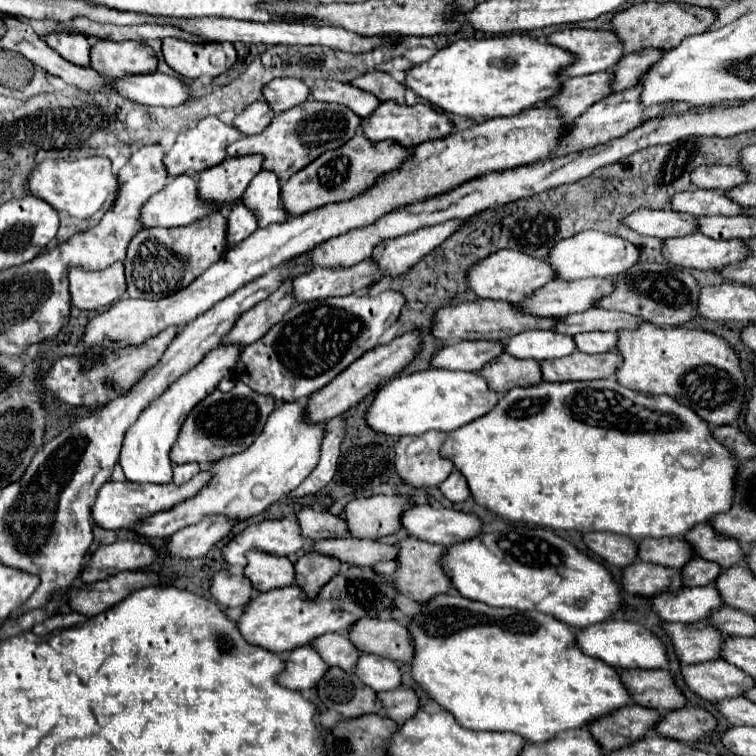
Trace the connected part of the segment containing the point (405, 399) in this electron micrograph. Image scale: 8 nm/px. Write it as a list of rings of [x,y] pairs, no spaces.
[[[429,368],[413,374],[401,374],[389,380],[375,396],[367,420],[371,428],[387,436],[423,434],[427,430],[453,432],[483,414],[491,412],[499,402],[499,394],[489,388],[487,380],[479,372],[459,372]]]

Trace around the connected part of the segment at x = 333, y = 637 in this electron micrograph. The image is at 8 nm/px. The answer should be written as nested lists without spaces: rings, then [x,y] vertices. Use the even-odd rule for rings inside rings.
[[[327,634],[319,640],[313,640],[311,646],[323,656],[329,666],[339,666],[345,672],[353,672],[361,652],[353,646],[347,634]]]

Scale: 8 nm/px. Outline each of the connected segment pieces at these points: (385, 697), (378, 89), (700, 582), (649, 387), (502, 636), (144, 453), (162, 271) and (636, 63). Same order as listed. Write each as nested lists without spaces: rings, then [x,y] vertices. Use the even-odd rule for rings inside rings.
[[[399,686],[397,690],[391,690],[391,692],[381,692],[379,698],[385,704],[387,716],[395,720],[399,726],[403,726],[419,710],[419,696],[409,686]]]
[[[371,72],[371,74],[363,74],[355,80],[351,80],[353,86],[357,86],[359,90],[365,90],[365,92],[371,92],[373,96],[379,98],[379,102],[385,102],[385,100],[393,100],[397,104],[405,104],[405,84],[399,84],[395,82],[389,74],[385,72]]]
[[[695,558],[689,560],[689,564],[683,568],[683,582],[685,586],[707,586],[715,582],[719,574],[721,574],[721,566],[717,562]]]
[[[643,324],[635,332],[619,332],[617,348],[623,354],[623,366],[617,370],[617,380],[623,386],[643,394],[667,394],[693,408],[711,426],[739,420],[747,394],[745,374],[741,372],[739,356],[725,338],[705,330]]]
[[[451,592],[439,594],[423,604],[423,614],[411,620],[409,632],[415,640],[415,656],[411,662],[413,678],[437,704],[451,710],[455,720],[469,730],[515,732],[531,742],[547,742],[563,730],[585,728],[587,724],[633,704],[617,668],[583,654],[571,626],[543,612],[495,608]]]
[[[221,344],[207,352],[203,360],[177,378],[161,396],[149,402],[149,406],[139,414],[135,424],[127,430],[119,454],[119,464],[129,482],[153,482],[153,484],[167,484],[173,478],[173,464],[169,452],[179,436],[179,430],[189,416],[189,412],[207,396],[213,394],[221,378],[225,378],[237,364],[243,346],[237,344]]]
[[[211,212],[187,226],[149,228],[137,232],[127,248],[125,258],[127,294],[131,298],[161,300],[181,288],[187,288],[197,276],[201,276],[215,260],[223,256],[223,228],[227,228],[227,218],[221,212]]]
[[[645,48],[639,52],[625,54],[619,60],[619,64],[615,66],[615,70],[611,72],[613,74],[613,80],[611,80],[613,92],[623,92],[627,88],[633,88],[637,84],[637,80],[647,72],[647,68],[661,58],[661,54],[663,52],[655,50],[655,48]]]

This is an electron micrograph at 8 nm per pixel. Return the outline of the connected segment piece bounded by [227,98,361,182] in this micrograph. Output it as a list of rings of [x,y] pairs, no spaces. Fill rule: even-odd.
[[[307,98],[303,104],[289,108],[277,114],[271,124],[257,136],[243,136],[241,140],[233,142],[227,148],[227,156],[247,156],[247,154],[261,154],[263,156],[263,170],[275,172],[279,182],[289,180],[295,172],[305,168],[309,162],[319,158],[323,152],[341,148],[345,142],[353,138],[359,128],[361,118],[355,116],[347,106],[341,104],[327,104]]]

